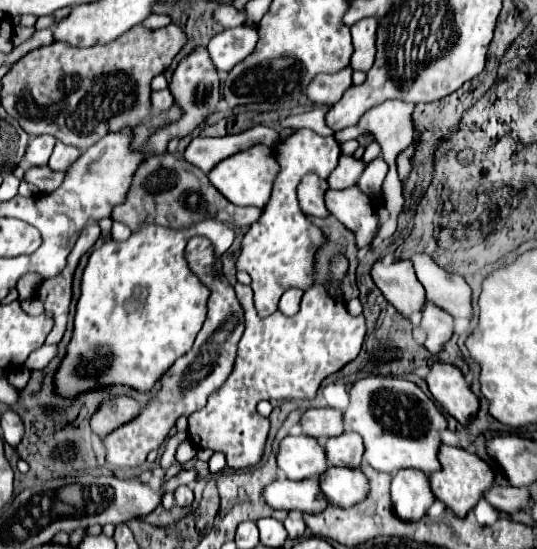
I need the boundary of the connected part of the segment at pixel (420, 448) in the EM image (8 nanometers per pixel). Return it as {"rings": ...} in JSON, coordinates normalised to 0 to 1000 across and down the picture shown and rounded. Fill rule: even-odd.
{"rings":[[[680,687],[654,712],[654,738],[642,749],[642,781],[661,785],[680,803],[676,836],[702,858],[732,862],[743,854],[780,854],[806,862],[821,854],[814,836],[821,789],[832,781],[829,756],[765,694],[743,687]]]}

